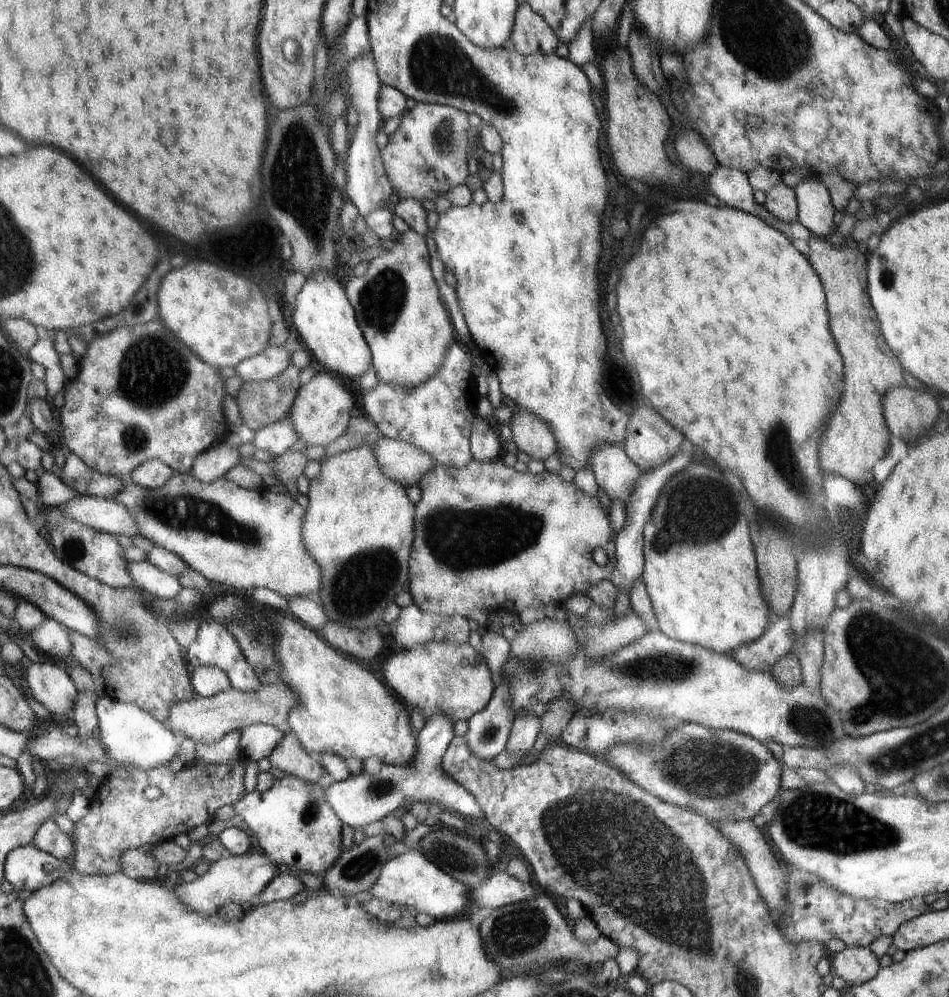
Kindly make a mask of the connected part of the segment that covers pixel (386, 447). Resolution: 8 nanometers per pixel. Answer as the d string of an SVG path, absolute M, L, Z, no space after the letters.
M390 437L378 439L372 446L381 473L405 489L415 486L419 479L436 466L417 446Z

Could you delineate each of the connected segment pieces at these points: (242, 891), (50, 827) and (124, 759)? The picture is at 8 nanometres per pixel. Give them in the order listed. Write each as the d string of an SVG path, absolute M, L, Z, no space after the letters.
M248 851L243 855L230 854L226 858L221 858L219 861L211 863L208 872L198 880L182 885L176 884L173 888L178 896L178 901L182 902L186 908L209 917L218 914L226 903L247 906L250 898L258 896L278 874L280 872L277 865L270 860L268 855Z
M49 819L38 828L31 845L60 861L65 861L74 853L71 837L60 830L54 819Z
M108 692L100 693L95 704L98 729L96 737L108 752L109 762L124 768L132 764L140 770L152 770L164 764L170 765L176 752L180 750L181 738L164 723L160 723L150 712L138 708L132 702L118 702Z

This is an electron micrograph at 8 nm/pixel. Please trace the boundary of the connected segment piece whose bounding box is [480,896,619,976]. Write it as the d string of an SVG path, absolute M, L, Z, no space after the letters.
M540 896L532 900L501 906L480 924L483 948L486 956L498 962L500 968L512 970L514 976L524 974L522 970L532 970L550 960L580 960L590 963L609 961L618 956L619 948L609 939L600 935L596 942L583 943L572 933L572 922L566 922L550 896Z

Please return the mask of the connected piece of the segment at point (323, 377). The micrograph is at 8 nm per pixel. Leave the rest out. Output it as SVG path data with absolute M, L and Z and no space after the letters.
M322 370L313 374L312 380L300 387L297 397L290 407L288 418L291 420L297 438L307 446L326 446L329 442L342 436L354 415L353 387L346 384L344 378L333 372Z

